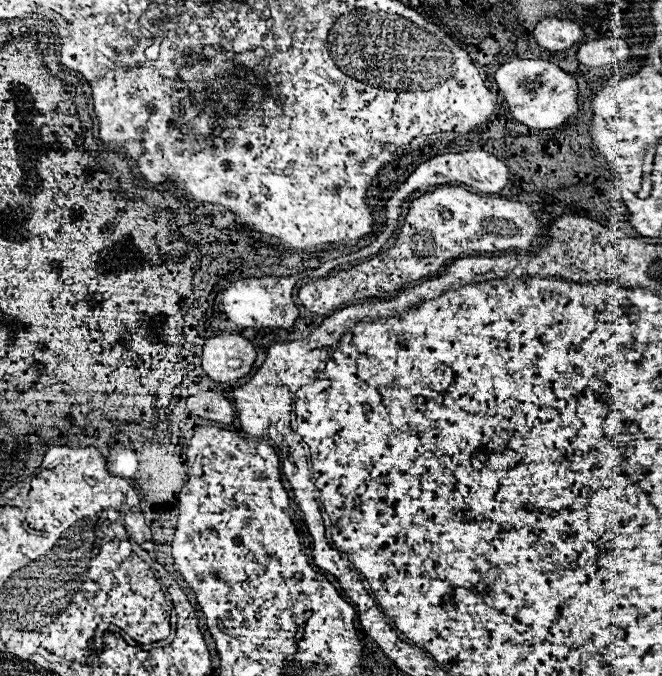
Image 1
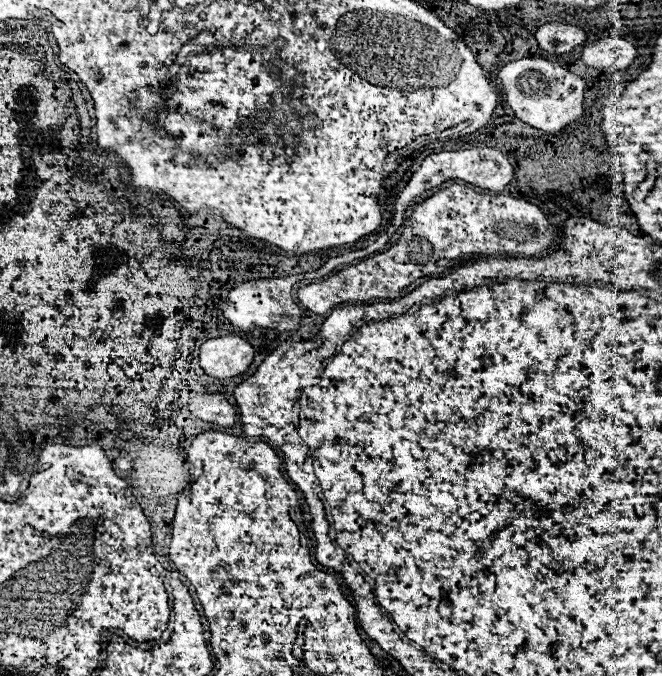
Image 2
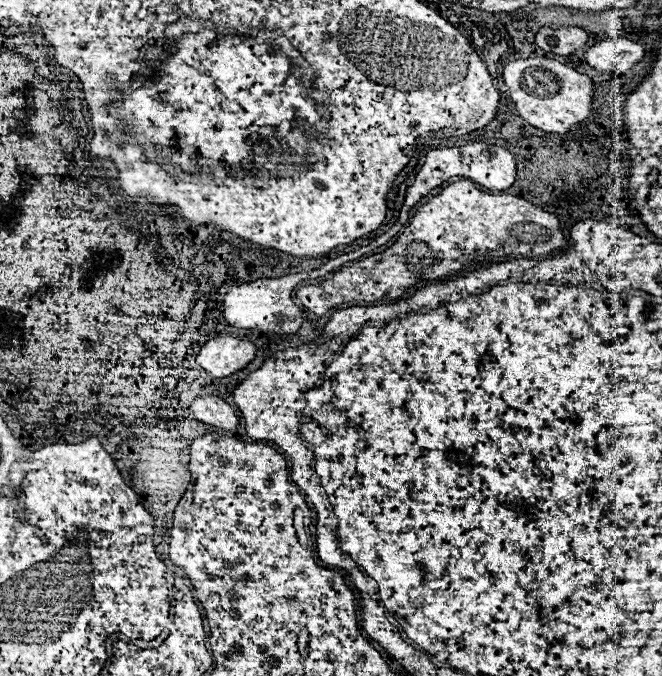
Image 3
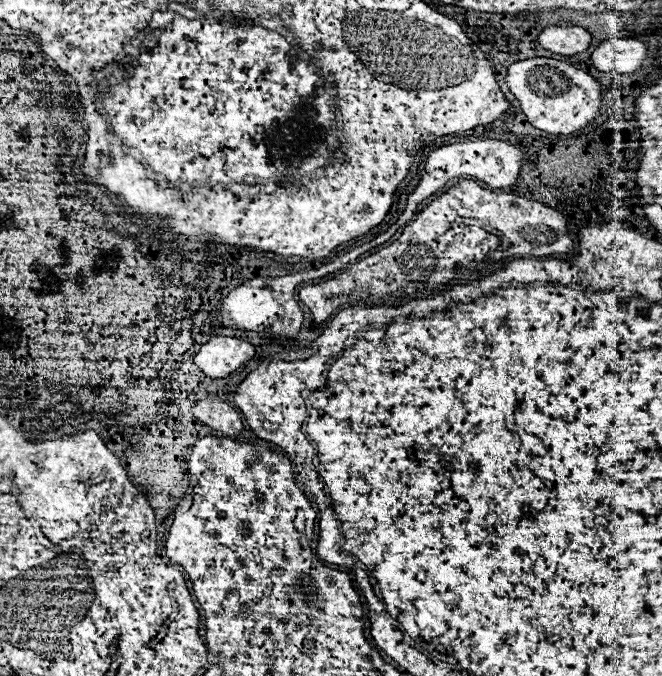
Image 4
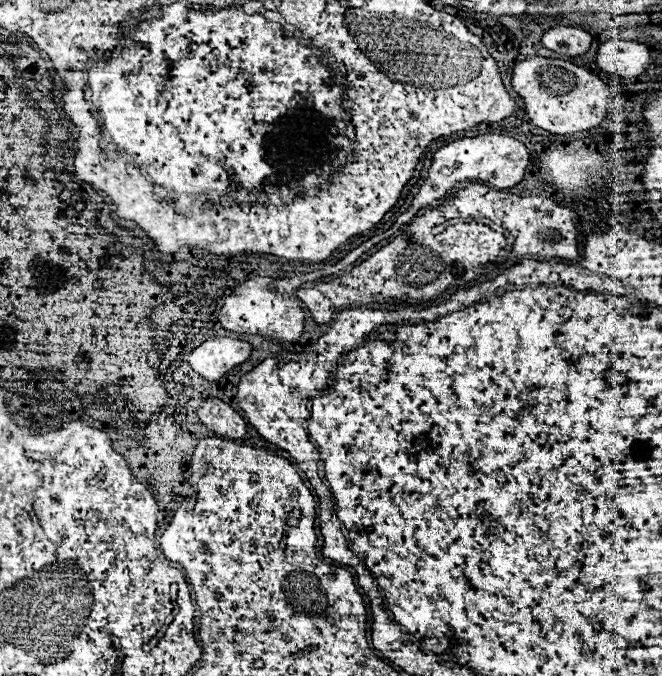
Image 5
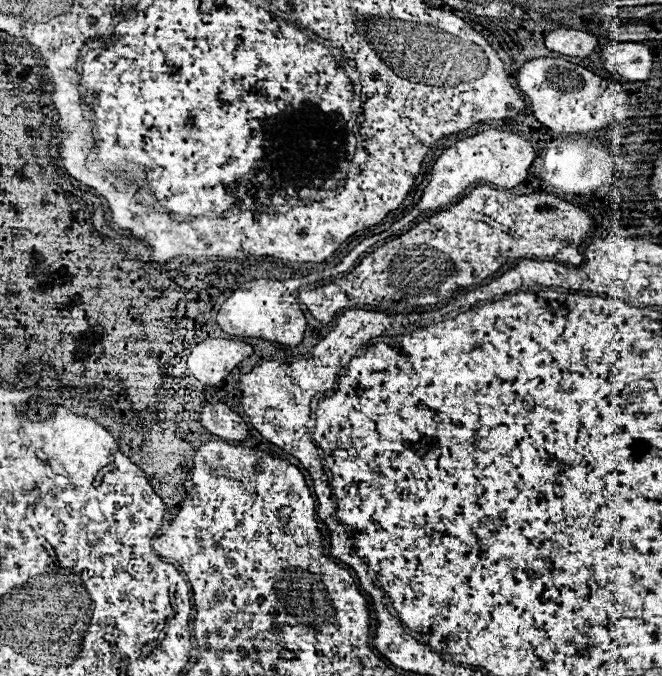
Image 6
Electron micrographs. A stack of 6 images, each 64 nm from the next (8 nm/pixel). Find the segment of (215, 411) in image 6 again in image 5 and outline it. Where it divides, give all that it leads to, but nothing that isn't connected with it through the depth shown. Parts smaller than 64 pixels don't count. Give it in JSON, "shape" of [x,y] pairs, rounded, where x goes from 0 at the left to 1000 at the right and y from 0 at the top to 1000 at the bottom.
{"shape":[[[317,589],[305,595],[299,604],[299,618],[308,630],[323,636],[329,645],[338,648],[366,648],[372,642],[372,624],[369,618],[341,595],[329,589]]]}

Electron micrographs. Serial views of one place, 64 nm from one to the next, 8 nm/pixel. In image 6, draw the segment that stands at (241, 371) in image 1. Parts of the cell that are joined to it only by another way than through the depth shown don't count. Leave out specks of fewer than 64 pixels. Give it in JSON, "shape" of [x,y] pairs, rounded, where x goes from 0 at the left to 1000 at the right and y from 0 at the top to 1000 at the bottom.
{"shape":[[[314,500],[293,512],[284,527],[284,544],[305,568],[329,571],[369,530],[381,527],[384,515],[369,506]]]}

